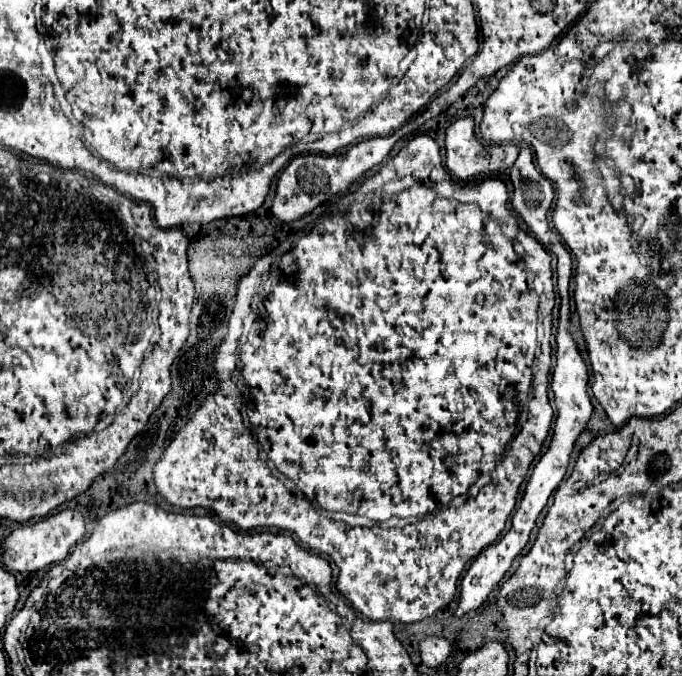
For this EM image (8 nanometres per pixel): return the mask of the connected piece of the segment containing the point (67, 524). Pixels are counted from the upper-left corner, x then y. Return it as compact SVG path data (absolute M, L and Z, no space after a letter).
M63 509L47 519L35 521L33 525L23 525L15 529L7 539L3 547L1 563L9 571L39 571L53 563L59 563L67 557L71 545L75 545L85 533L85 519L75 509Z

